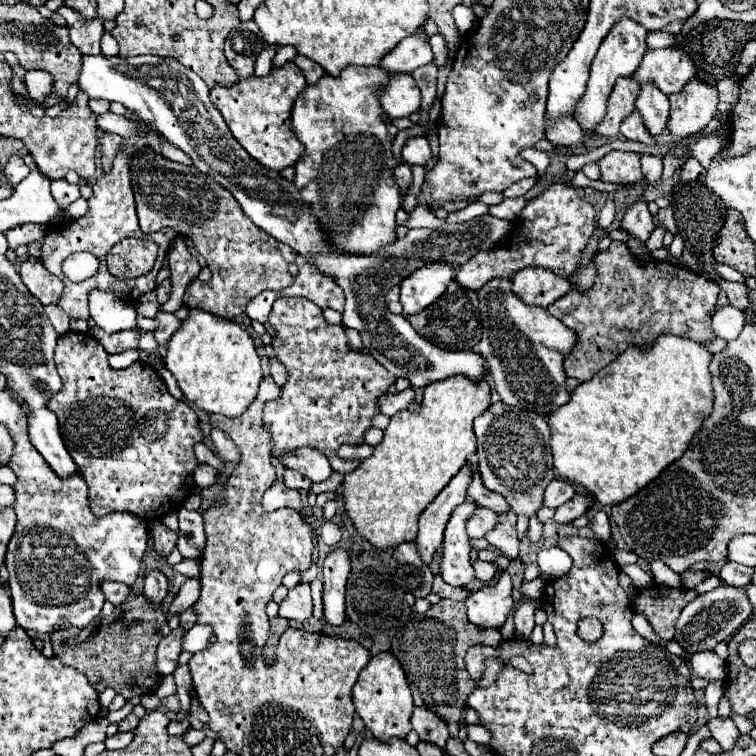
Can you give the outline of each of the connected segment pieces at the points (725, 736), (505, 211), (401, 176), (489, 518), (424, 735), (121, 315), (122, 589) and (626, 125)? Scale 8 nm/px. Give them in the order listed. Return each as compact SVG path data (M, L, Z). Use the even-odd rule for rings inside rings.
M714 717L714 719L708 719L708 729L712 733L712 737L720 743L722 749L732 749L740 731L736 729L734 721L732 719L722 719L722 717Z
M516 197L516 199L504 199L502 203L498 205L490 205L488 207L488 213L496 215L496 217L502 217L502 219L508 219L508 221L514 221L518 215L520 215L520 209L526 205L526 199L524 197Z
M400 163L400 165L394 169L394 177L396 177L396 183L398 183L400 191L406 191L406 189L410 187L410 183L412 183L412 169L410 169L410 165Z
M478 507L478 511L474 511L474 515L466 521L466 531L470 537L484 537L492 527L496 525L496 515L494 511L486 511L484 507Z
M416 707L412 713L412 729L420 735L422 741L434 743L440 749L444 749L444 743L448 739L448 727L432 711Z
M92 291L88 299L90 299L92 319L106 333L136 329L140 331L140 341L154 339L152 333L146 333L138 327L138 321L136 321L138 313L132 303L122 303L122 299L118 299L114 293L108 293L108 291Z
M106 581L106 583L102 583L102 593L104 593L106 601L110 601L112 605L120 605L128 595L128 587L124 583Z
M634 109L634 111L622 121L620 133L622 133L626 139L640 141L640 143L650 145L650 147L656 145L656 139L646 131L646 127L644 127L644 123L642 123L642 117L638 115L638 109Z

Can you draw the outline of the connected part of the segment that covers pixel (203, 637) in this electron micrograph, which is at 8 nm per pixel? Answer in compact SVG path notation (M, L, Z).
M194 625L190 631L186 631L186 639L182 639L182 651L198 653L206 649L210 635L212 635L212 629L208 625Z

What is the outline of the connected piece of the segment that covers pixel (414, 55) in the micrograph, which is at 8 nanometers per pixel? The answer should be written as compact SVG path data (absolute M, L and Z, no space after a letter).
M410 35L402 39L390 53L386 53L378 63L378 67L390 73L412 73L414 69L430 63L432 59L434 55L430 43Z

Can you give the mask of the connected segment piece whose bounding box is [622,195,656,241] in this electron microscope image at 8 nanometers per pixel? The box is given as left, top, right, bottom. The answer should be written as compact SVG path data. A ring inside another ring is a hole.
M640 195L640 197L636 199L636 203L628 207L628 211L626 211L624 219L622 219L622 229L624 229L624 231L630 231L632 235L636 235L636 237L640 237L642 241L646 241L646 239L650 237L650 233L652 233L654 227L656 227L656 225L652 223L652 215L650 215L650 211L648 211L648 207L646 207L646 201L644 201L644 197Z

